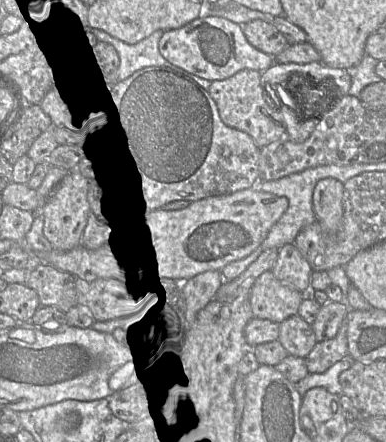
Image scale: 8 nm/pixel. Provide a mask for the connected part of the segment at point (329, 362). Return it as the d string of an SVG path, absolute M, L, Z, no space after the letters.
M346 316L341 322L336 336L325 341L317 342L304 359L310 374L320 374L345 357L349 357Z

